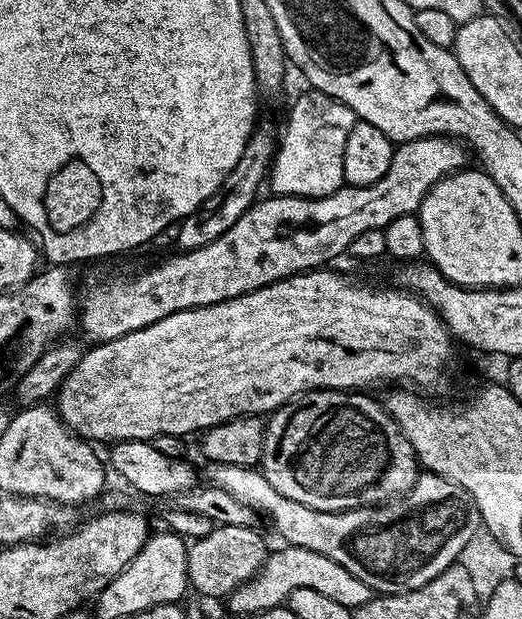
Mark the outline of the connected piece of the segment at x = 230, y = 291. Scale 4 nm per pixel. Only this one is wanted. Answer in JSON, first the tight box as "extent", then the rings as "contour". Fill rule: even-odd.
{"extent":[79,134,467,344],"contour":[[[442,134],[416,138],[400,143],[394,149],[391,168],[387,168],[387,172],[379,180],[375,180],[375,184],[346,184],[322,198],[296,198],[282,194],[262,197],[254,202],[250,210],[243,212],[243,216],[239,216],[239,220],[235,220],[235,224],[231,224],[231,228],[227,228],[227,232],[223,232],[219,240],[211,240],[211,244],[203,244],[203,248],[176,252],[170,258],[155,263],[150,270],[141,270],[130,278],[125,274],[113,274],[110,278],[101,278],[98,282],[91,283],[85,291],[82,289],[79,294],[79,330],[81,326],[85,333],[84,341],[89,341],[89,344],[110,342],[119,336],[139,332],[139,328],[147,328],[163,320],[163,316],[219,304],[229,298],[255,292],[281,278],[288,278],[290,274],[303,274],[306,270],[316,270],[326,264],[333,264],[340,254],[344,255],[348,251],[355,236],[360,236],[362,232],[384,230],[398,216],[417,214],[421,201],[438,180],[466,169],[465,154],[467,158],[467,150],[462,143],[444,138]]]}

